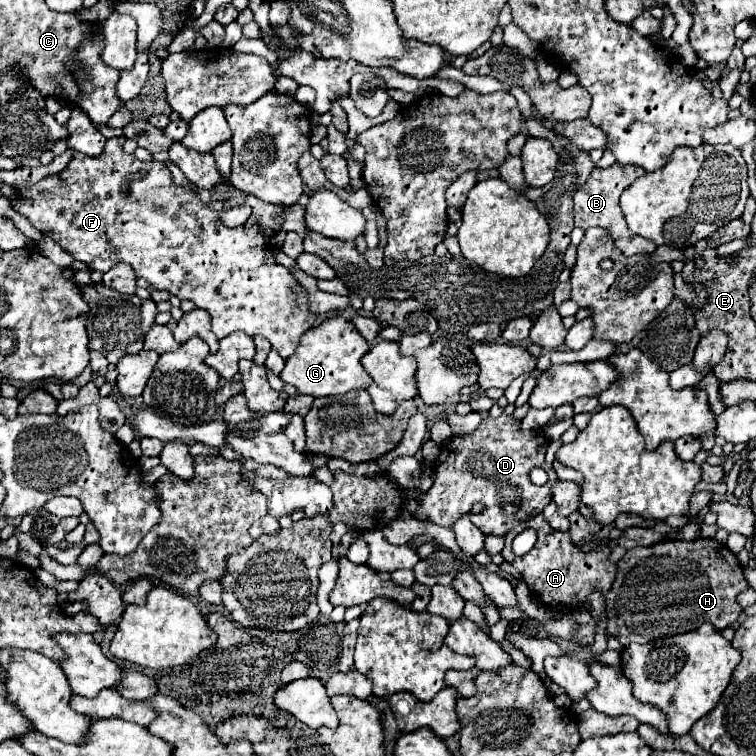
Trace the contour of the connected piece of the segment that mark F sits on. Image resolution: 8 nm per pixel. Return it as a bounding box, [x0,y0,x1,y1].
[12,137,318,359]

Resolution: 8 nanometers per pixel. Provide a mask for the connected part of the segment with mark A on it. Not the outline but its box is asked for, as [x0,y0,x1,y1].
[502,515,616,611]

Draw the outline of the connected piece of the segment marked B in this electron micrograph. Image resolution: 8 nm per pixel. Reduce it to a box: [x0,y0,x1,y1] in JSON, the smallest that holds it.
[574,163,656,257]

